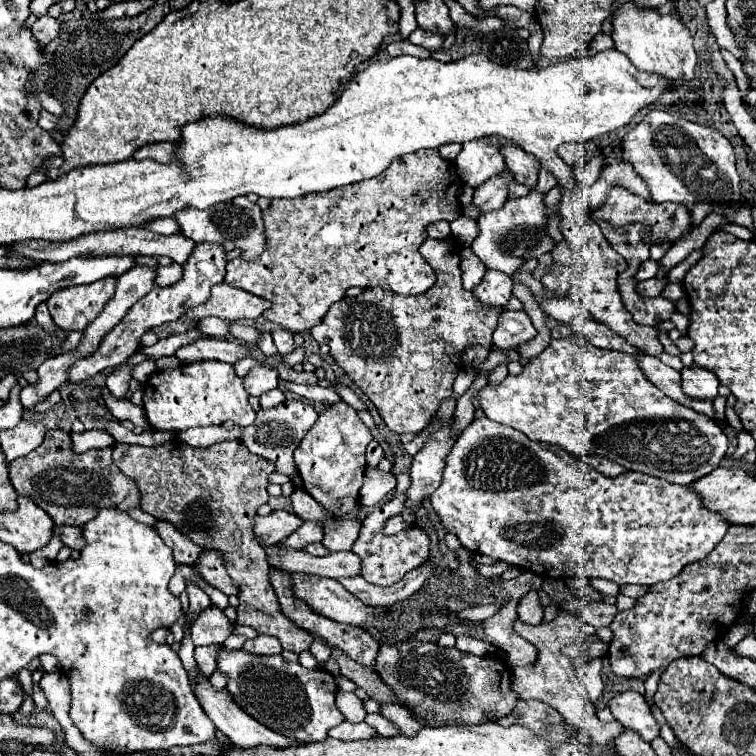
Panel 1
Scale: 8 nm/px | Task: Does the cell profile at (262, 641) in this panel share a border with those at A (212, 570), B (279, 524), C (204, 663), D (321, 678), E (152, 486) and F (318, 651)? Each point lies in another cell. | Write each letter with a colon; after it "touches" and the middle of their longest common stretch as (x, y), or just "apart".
A: apart
B: apart
C: apart
D: touches (259, 654)
E: touches (274, 637)
F: apart

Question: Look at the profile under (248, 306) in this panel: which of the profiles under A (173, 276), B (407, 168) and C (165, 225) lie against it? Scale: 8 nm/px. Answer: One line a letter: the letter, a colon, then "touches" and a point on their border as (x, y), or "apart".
A: apart
B: touches (251, 294)
C: apart

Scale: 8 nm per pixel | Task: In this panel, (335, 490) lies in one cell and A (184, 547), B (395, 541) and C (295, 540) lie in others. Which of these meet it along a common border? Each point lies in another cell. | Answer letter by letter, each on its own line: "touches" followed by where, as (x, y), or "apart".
A: apart
B: touches (357, 535)
C: touches (324, 533)

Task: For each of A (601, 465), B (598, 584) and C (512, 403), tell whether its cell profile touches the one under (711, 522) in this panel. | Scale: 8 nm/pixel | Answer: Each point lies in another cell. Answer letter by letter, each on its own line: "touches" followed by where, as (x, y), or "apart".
A: touches (601, 472)
B: touches (606, 579)
C: touches (532, 438)

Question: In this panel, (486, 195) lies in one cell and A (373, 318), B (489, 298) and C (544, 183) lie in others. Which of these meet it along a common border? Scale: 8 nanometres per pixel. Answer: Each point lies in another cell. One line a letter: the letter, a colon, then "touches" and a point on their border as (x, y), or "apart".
A: apart
B: apart
C: apart

